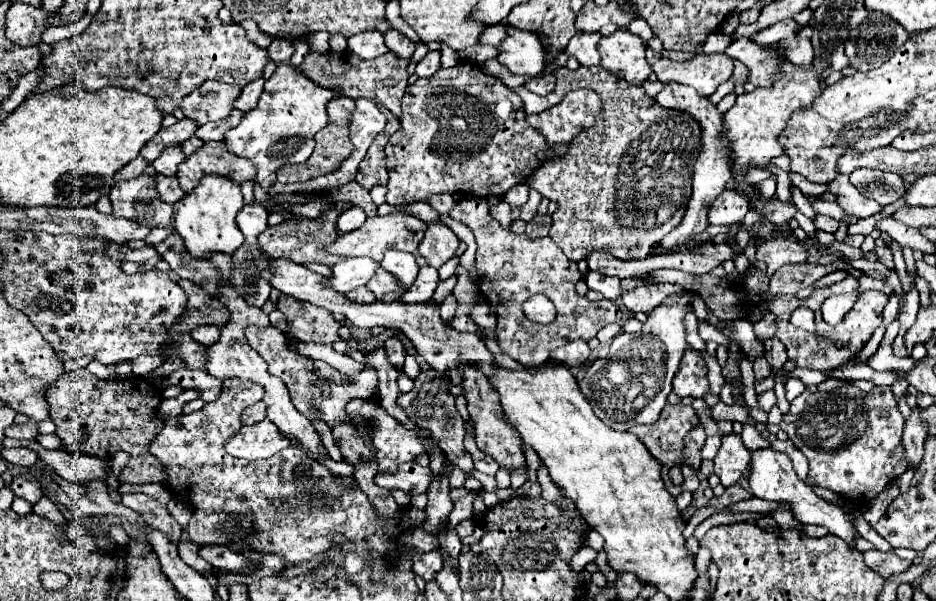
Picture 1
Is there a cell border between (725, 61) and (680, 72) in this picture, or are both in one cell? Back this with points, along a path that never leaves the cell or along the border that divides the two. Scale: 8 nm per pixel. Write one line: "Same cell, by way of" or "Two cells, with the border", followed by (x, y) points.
Same cell, by way of (706, 78), (688, 76)

